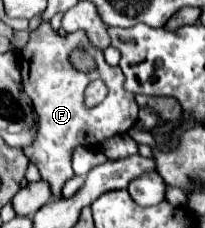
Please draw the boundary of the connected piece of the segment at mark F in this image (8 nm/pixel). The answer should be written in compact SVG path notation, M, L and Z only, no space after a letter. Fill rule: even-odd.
M45 21L37 29L29 33L27 45L21 49L21 69L23 69L23 89L33 101L33 109L37 113L37 133L33 137L33 143L23 149L23 153L31 159L31 163L37 165L41 177L51 185L53 197L61 199L61 189L67 179L71 179L75 173L71 169L71 155L75 147L101 147L101 143L113 135L127 133L137 123L139 107L135 103L135 97L123 91L123 75L119 67L111 67L103 59L103 51L89 45L87 49L97 61L97 71L93 73L79 73L69 63L69 51L83 43L85 33L65 33L59 35L53 31L51 23ZM101 79L109 93L103 103L99 103L93 109L85 109L83 93L85 87Z

